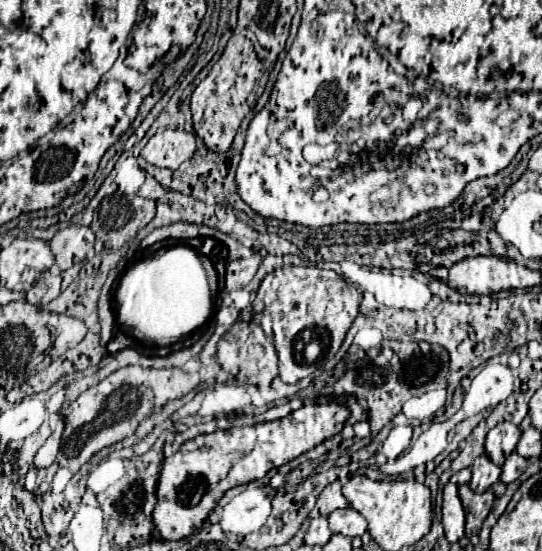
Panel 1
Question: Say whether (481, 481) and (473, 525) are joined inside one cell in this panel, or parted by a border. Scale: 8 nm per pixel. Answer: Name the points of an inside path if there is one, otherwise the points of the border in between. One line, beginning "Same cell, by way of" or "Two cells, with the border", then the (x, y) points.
Two cells, with the border (468, 484), (468, 486), (475, 493), (478, 494), (484, 493), (486, 492), (486, 490), (491, 489)

